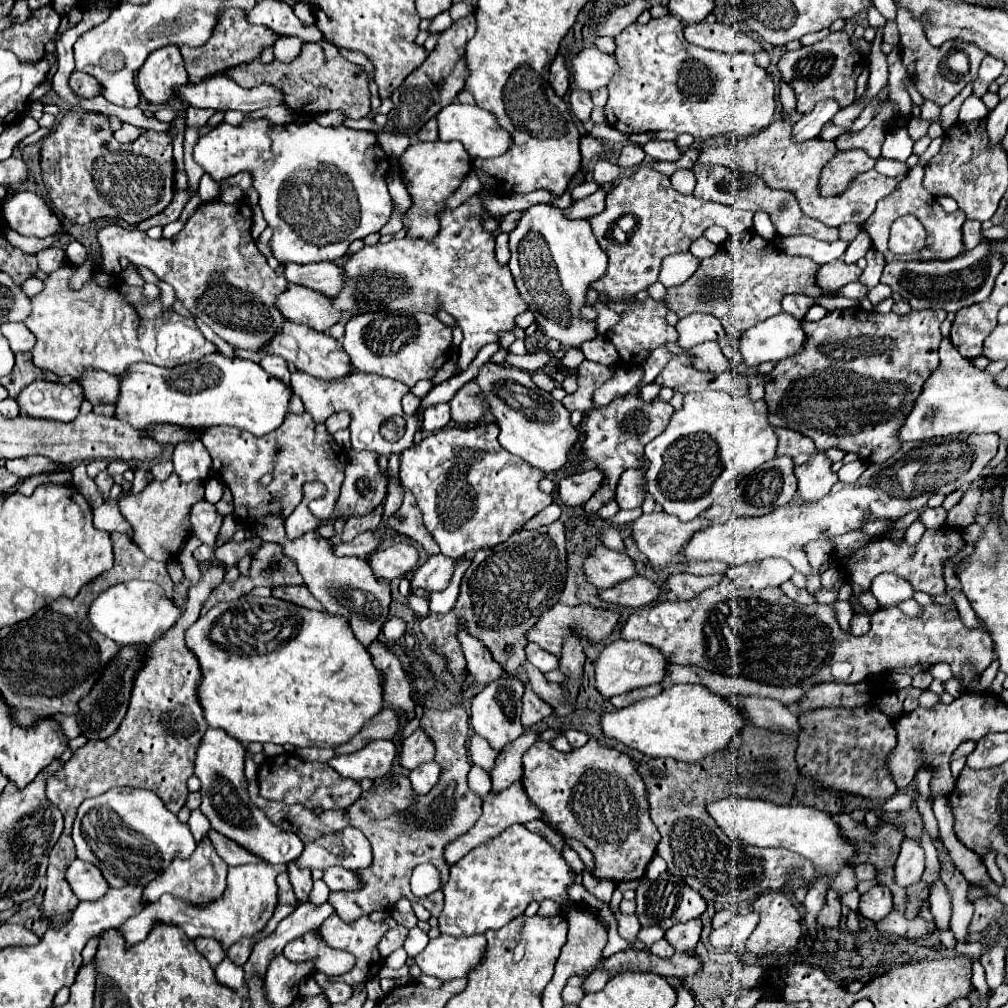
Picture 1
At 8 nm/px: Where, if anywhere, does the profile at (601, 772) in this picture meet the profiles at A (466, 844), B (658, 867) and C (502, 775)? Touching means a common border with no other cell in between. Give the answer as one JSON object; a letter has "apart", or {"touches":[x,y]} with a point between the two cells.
{"A":{"touches":[532,801]},"B":{"touches":[647,865]},"C":{"touches":[521,759]}}

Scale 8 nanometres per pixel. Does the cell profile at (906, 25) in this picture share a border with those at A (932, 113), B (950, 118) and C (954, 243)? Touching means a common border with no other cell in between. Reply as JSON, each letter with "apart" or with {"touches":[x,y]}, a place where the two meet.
{"A":{"touches":[932,101]},"B":{"touches":[957,94]},"C":"apart"}

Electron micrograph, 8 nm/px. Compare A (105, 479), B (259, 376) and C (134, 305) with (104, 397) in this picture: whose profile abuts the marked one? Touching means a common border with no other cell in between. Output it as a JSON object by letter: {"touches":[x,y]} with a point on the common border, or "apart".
{"A":"apart","B":{"touches":[118,389]},"C":{"touches":[98,369]}}

